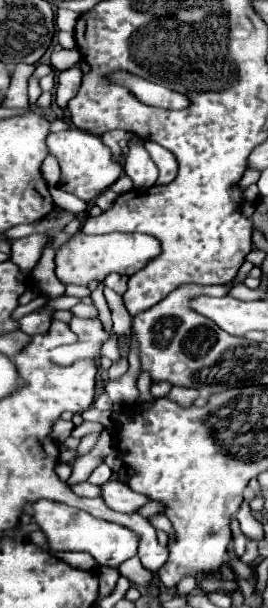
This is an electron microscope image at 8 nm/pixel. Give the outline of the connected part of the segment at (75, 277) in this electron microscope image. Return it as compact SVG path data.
M78 231L76 235L66 241L60 251L56 253L56 271L58 279L68 285L82 285L86 287L90 281L104 281L110 273L122 273L122 275L134 275L146 263L160 253L160 243L152 235L144 233L108 233L108 235L82 235Z

